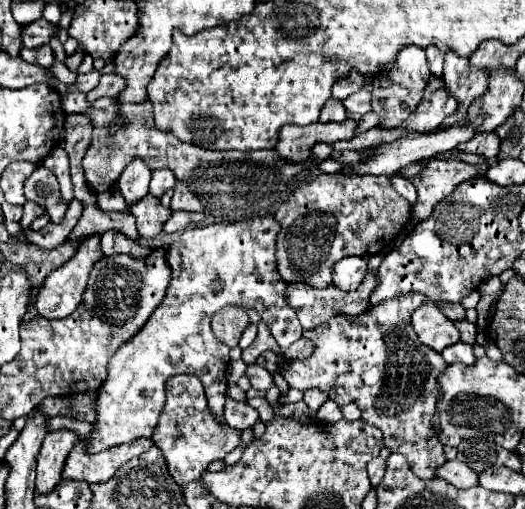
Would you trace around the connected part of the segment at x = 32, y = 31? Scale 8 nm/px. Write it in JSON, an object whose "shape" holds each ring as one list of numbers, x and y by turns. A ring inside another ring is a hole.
{"shape":[[46,19,32,21,22,27,22,45,24,47,42,47,48,43,50,35,54,33,54,25]]}

